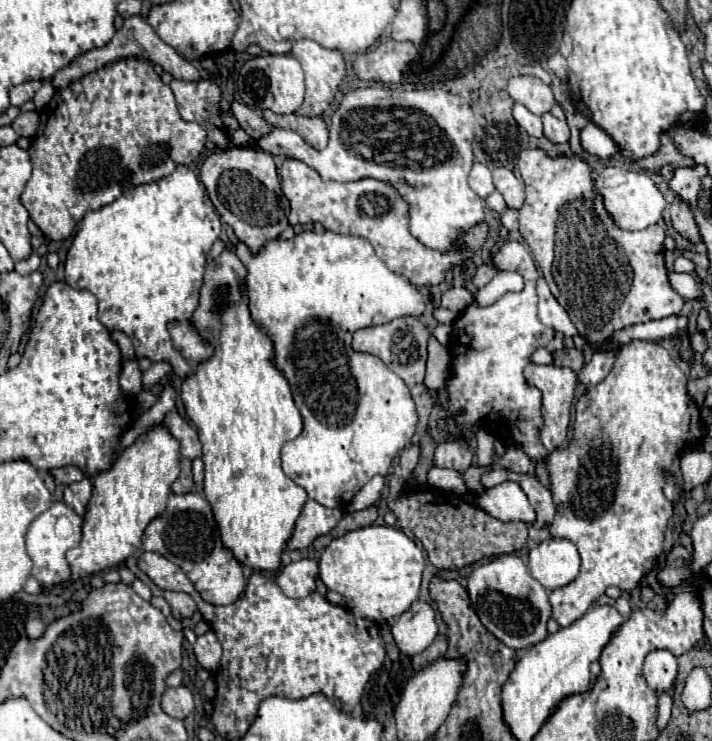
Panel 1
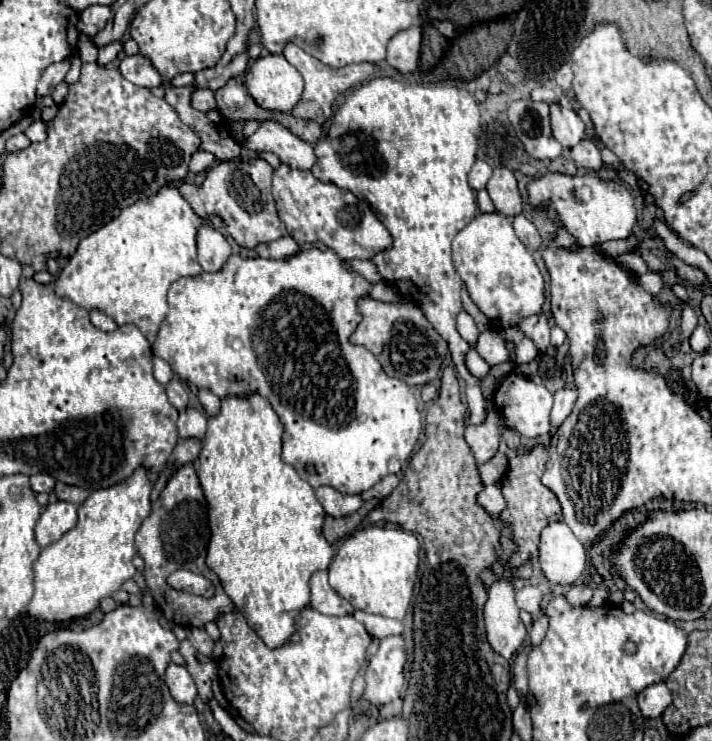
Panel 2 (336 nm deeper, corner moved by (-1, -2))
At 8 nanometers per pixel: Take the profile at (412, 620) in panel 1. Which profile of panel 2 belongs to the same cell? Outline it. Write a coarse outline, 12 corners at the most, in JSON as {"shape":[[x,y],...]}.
{"shape":[[401,635],[381,639],[363,697],[385,705],[405,687]]}

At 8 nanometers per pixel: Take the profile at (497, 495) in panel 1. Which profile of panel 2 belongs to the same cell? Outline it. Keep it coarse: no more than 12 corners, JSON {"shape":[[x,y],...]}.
{"shape":[[499,485],[483,487],[479,505],[497,517],[507,507]]}

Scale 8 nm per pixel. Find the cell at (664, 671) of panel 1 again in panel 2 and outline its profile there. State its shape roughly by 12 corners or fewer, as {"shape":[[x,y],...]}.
{"shape":[[665,681],[639,693],[645,717],[659,717],[671,705],[671,689]]}

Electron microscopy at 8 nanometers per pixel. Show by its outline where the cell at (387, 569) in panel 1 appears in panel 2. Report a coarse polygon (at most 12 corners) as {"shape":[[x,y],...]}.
{"shape":[[391,523],[355,531],[329,585],[355,609],[401,621],[419,541]]}

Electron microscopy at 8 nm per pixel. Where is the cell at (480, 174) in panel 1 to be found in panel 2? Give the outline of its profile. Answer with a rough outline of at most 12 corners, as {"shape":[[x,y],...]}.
{"shape":[[477,161],[469,171],[469,185],[475,191],[485,189],[491,169]]}

